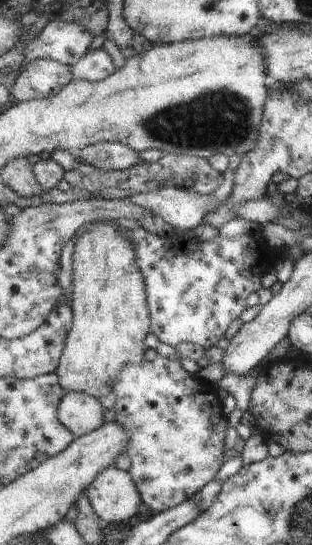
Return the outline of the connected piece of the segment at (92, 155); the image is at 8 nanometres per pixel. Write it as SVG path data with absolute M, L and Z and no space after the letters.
M118 142L88 145L80 149L80 157L77 158L81 162L108 171L130 169L144 161L138 151Z

